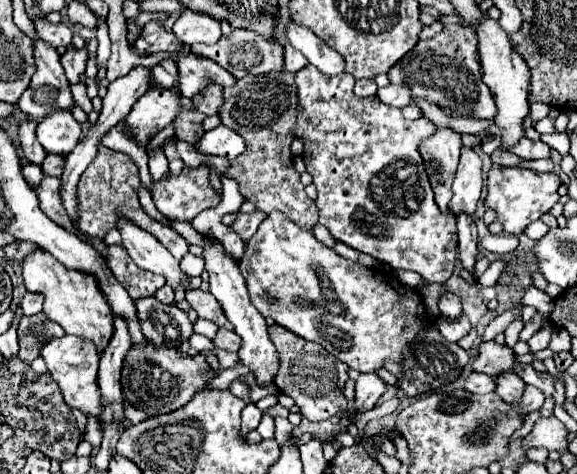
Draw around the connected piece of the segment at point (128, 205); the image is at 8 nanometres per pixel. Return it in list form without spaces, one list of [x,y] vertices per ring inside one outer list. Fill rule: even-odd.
[[[98,146],[98,156],[94,162],[86,168],[86,172],[80,176],[78,182],[78,226],[92,238],[104,240],[104,236],[112,230],[118,228],[118,220],[130,220],[138,226],[142,226],[146,232],[156,236],[176,260],[182,260],[184,254],[188,252],[188,242],[170,226],[162,226],[160,222],[152,220],[140,206],[138,200],[138,188],[140,188],[140,176],[138,176],[138,166],[132,162],[130,156],[110,150],[106,146]]]

